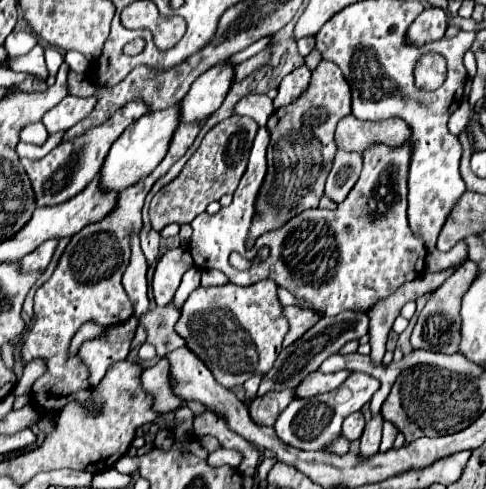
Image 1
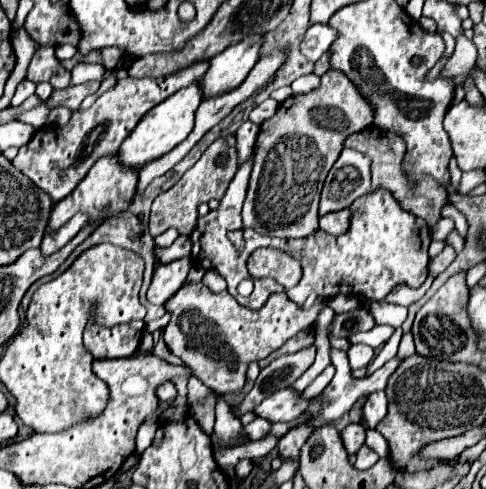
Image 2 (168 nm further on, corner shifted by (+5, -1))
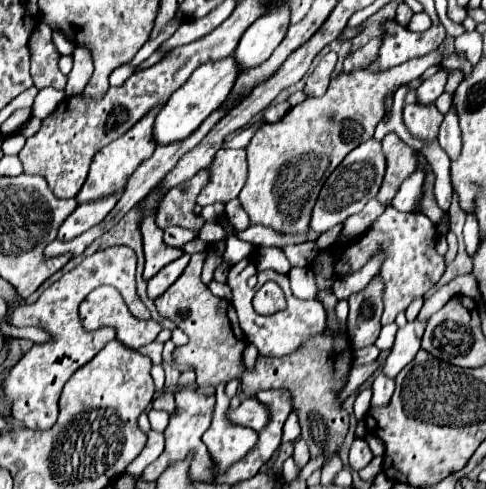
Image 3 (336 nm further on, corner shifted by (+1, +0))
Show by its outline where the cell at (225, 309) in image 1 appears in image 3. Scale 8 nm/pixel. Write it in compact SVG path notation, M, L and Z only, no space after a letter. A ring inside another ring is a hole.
M206 251L194 253L180 279L154 303L160 315L174 321L176 327L180 327L188 335L188 343L174 349L172 353L174 361L178 365L186 365L196 371L198 387L218 387L220 383L228 383L230 379L242 377L244 349L248 341L242 335L242 329L238 327L238 315L234 311L234 305L230 305L226 299L214 297L210 289L202 283L200 273L204 259Z

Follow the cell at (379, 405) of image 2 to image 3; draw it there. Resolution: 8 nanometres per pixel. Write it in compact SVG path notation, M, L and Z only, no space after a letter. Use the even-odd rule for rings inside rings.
M382 373L374 379L374 385L372 385L372 401L370 401L370 407L386 407L386 403L390 403L390 397L394 393L394 379L388 379L384 377Z

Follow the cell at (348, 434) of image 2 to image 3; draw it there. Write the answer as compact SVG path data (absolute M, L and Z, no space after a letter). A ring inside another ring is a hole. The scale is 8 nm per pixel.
M360 437L354 439L352 449L350 449L350 467L356 469L356 471L360 471L362 467L366 467L372 461L372 457L374 455L372 455L368 443L364 439L360 439Z

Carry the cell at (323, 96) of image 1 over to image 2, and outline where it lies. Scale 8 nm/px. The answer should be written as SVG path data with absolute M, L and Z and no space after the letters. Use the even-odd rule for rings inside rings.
M330 68L316 90L300 96L290 96L286 102L282 102L276 110L276 114L266 120L260 126L260 134L254 146L252 156L252 172L248 182L248 194L242 208L242 220L246 228L256 230L262 236L270 238L306 238L318 230L318 200L322 192L322 184L326 180L326 174L330 172L332 164L338 160L344 140L350 134L362 132L372 126L374 120L374 108L366 100L366 96L360 94L360 90L350 84L344 72Z

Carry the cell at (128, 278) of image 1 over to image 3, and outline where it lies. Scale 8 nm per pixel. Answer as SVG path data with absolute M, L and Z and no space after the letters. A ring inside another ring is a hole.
M158 109L150 111L144 119L140 119L128 133L124 133L120 139L112 141L108 147L100 149L94 155L94 161L90 165L90 173L88 179L84 183L84 187L80 189L80 193L76 195L78 203L86 203L86 201L94 201L94 199L104 199L106 195L112 193L120 193L124 191L130 175L140 167L140 163L144 163L156 149L156 143L152 139L152 125L154 125L154 117L156 117Z

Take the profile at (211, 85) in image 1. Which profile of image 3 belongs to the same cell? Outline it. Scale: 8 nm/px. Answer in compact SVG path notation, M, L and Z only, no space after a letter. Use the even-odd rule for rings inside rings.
M284 5L278 11L270 11L262 17L258 17L242 35L238 47L236 47L236 63L246 69L254 69L262 65L272 51L280 45L282 37L286 35L288 29L288 17L290 9Z

